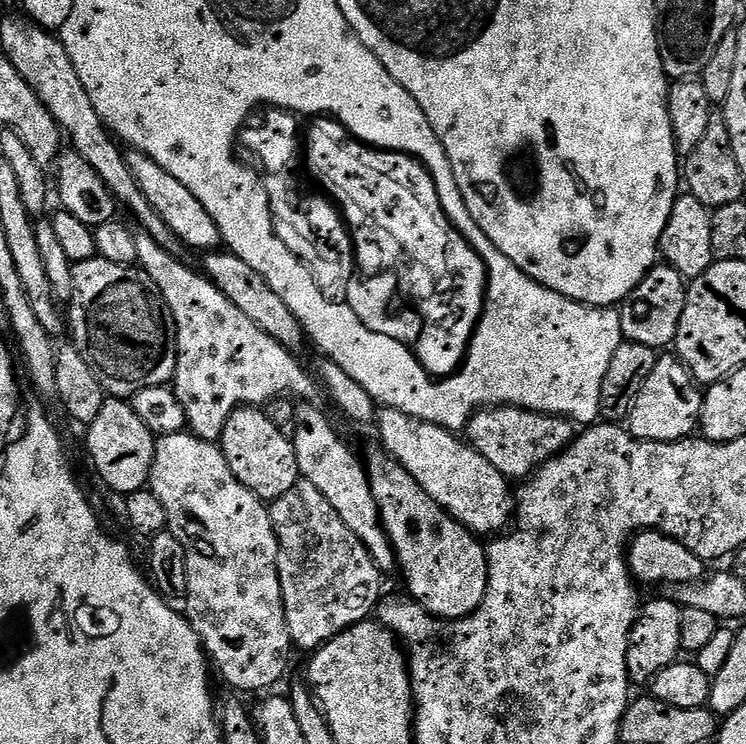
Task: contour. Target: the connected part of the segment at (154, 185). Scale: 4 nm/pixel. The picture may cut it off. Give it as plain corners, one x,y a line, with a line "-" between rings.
132,150
127,153
127,157
130,172
137,179
142,194
146,194
146,200
150,202
150,206
154,206
154,210
158,210
158,218
162,218
162,222
166,222
166,226
170,226
170,230
180,239
180,243
185,249
216,250
221,247
218,222
214,222
214,218
210,218
206,206
202,206
202,202
198,202
198,198
194,198
194,194
190,194
190,190
186,190
186,186
182,186
182,182
178,182
178,178
166,174
166,170
162,170
162,166
158,166
154,162
154,158
150,158
146,154

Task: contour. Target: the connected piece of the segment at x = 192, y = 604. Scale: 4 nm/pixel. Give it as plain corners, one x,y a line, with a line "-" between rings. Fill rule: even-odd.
188,430
169,432
157,439
150,490
162,506
166,506
167,531
172,532
186,550
186,615
204,643
215,671
217,668
224,675
225,682
232,687
229,689
240,694
275,689
272,687
283,678
288,668
294,645
286,626
282,586
278,578
278,538
268,513
269,505
234,478
219,446
210,440
199,440

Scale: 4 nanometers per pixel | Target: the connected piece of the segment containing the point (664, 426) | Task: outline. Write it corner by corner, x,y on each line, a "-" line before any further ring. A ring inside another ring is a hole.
661,355
654,370
650,370
650,378
646,378
646,386
642,386
634,402
626,427
628,432
639,440
675,444
689,439
697,431
703,405
704,392
701,385
692,379
692,371
680,361
679,356

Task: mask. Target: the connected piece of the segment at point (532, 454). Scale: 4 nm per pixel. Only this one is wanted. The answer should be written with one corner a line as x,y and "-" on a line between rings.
493,406
477,411
468,421
466,440
477,448
509,481
520,482
531,477
541,464
564,451
574,439
573,421
562,416
546,416
543,412
527,412
524,408

